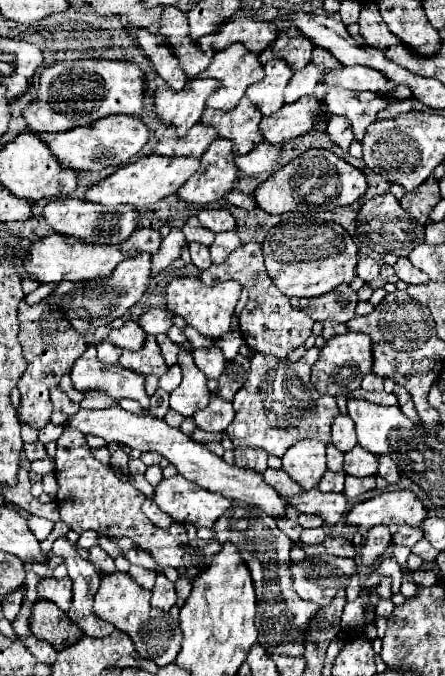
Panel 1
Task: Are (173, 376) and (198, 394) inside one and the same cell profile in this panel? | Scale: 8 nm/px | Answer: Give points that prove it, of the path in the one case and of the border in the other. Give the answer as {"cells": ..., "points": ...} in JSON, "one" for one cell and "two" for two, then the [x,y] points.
{"cells":"two","points":[[169,393],[172,392],[172,390],[175,390],[181,384],[183,378],[182,369],[180,368],[180,365],[178,363]]}

